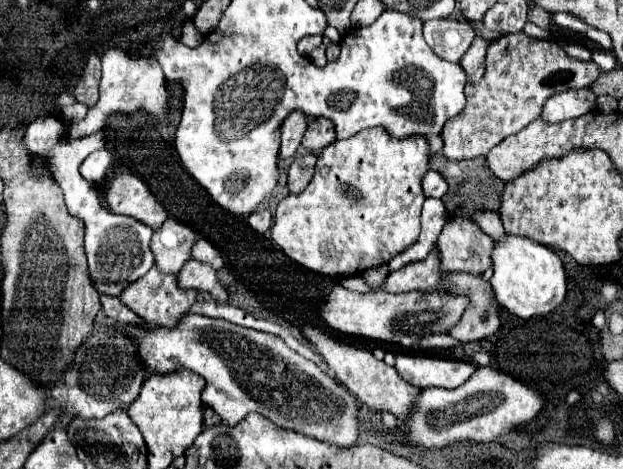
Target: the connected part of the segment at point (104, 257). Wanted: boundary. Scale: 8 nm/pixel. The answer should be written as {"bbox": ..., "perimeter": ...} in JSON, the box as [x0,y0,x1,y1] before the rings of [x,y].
{"bbox":[47,132,153,296],"perimeter":[[[99,132],[83,137],[81,140],[61,140],[47,154],[47,162],[55,174],[57,184],[65,192],[65,204],[67,204],[69,212],[73,216],[79,216],[87,224],[85,252],[87,252],[87,260],[89,260],[89,274],[91,274],[93,286],[101,294],[119,296],[131,282],[135,282],[137,278],[147,274],[147,270],[153,266],[153,256],[151,256],[151,246],[149,246],[153,228],[147,228],[147,224],[143,224],[135,218],[115,214],[103,208],[94,185],[81,176],[79,166],[83,164],[83,160],[91,152],[104,146],[105,138],[103,138],[103,133]]]}

